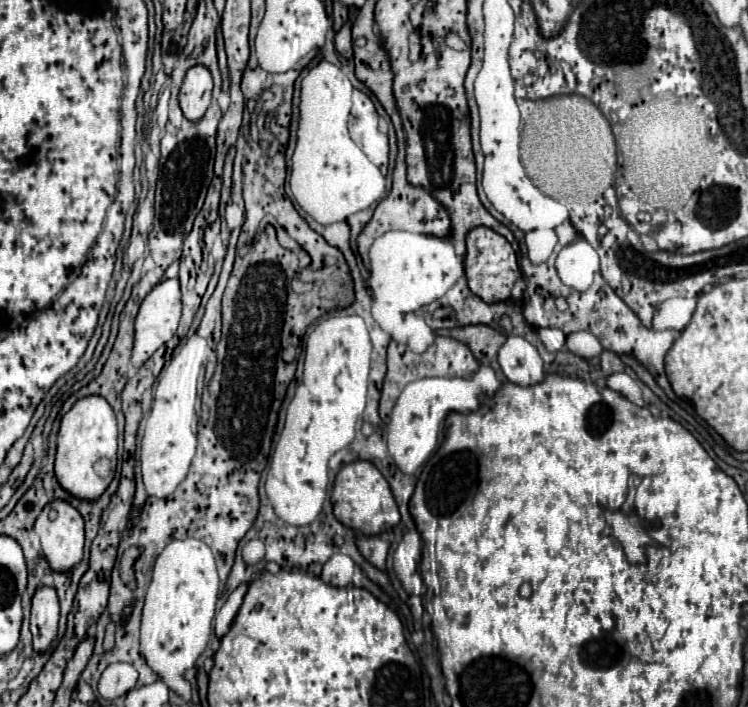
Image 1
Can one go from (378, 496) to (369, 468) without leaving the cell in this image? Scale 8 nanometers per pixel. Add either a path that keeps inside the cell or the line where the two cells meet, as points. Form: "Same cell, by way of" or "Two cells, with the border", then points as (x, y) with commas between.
Same cell, by way of (369, 495)

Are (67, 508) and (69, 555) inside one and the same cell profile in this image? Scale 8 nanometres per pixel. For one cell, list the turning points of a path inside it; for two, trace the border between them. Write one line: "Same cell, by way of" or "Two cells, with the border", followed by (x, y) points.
Same cell, by way of (70, 543)

